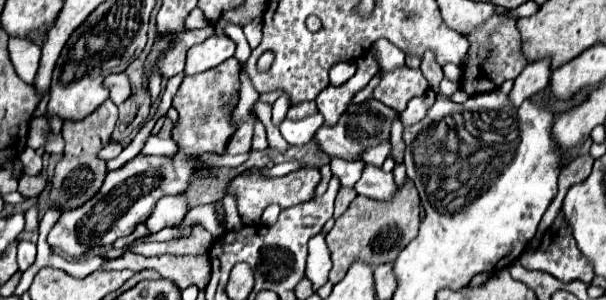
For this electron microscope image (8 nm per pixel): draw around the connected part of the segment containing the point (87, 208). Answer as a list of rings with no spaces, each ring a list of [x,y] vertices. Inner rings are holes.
[[[228,59],[206,73],[186,77],[172,101],[172,107],[180,117],[172,129],[172,139],[178,145],[178,153],[174,157],[136,155],[122,169],[110,171],[100,191],[88,203],[62,213],[58,223],[48,233],[48,245],[62,249],[74,259],[84,257],[84,253],[92,247],[110,247],[118,237],[130,235],[138,223],[144,223],[158,199],[184,193],[194,179],[196,169],[212,169],[212,165],[204,161],[204,153],[224,155],[228,139],[236,131],[236,125],[232,123],[232,111],[238,103],[240,91],[238,71],[238,61]],[[224,107],[230,107],[230,111],[226,113]]]

